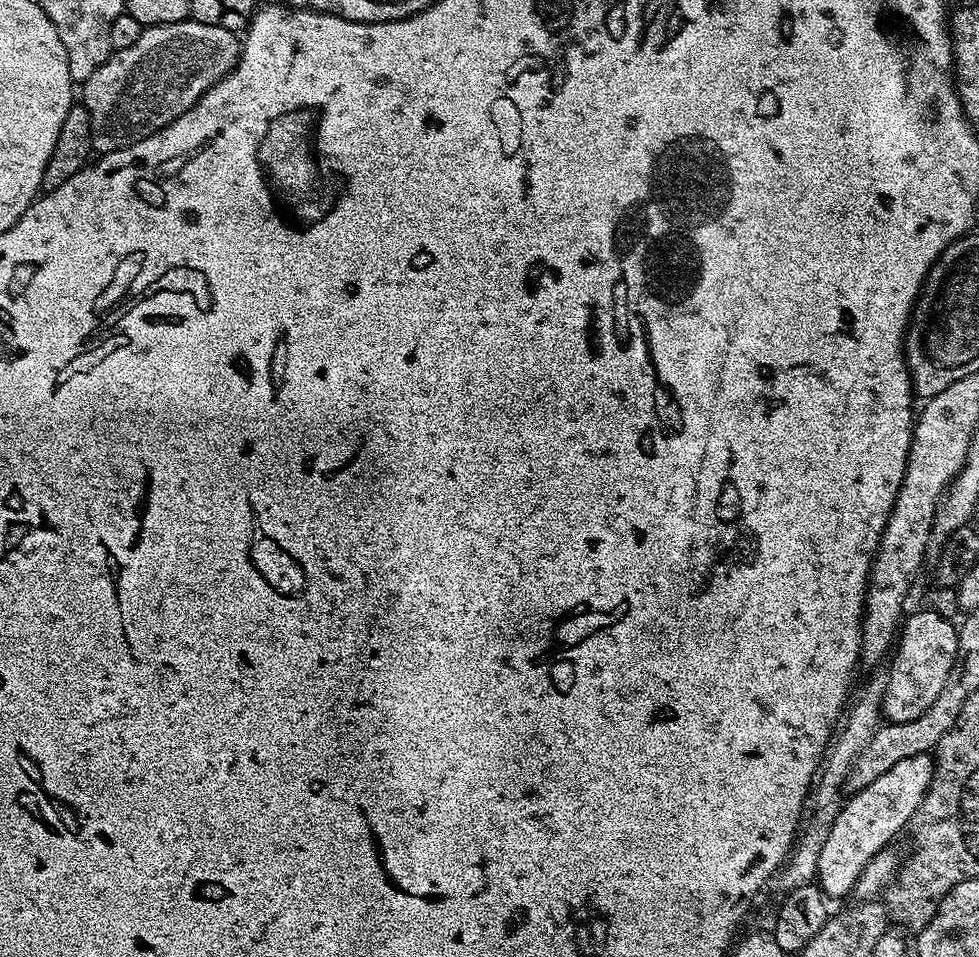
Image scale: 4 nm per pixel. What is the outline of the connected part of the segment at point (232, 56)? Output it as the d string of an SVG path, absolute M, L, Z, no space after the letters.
M191 18L173 24L154 24L145 27L144 33L134 42L134 46L113 51L98 70L83 85L82 103L92 119L92 147L103 154L122 150L149 132L157 132L186 114L208 90L213 88L227 72L232 71L240 59L241 41L237 33L222 26L210 26Z

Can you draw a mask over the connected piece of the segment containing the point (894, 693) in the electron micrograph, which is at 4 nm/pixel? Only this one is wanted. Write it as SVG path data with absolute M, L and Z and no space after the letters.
M931 610L916 612L910 616L903 621L899 629L898 639L886 668L888 681L880 711L883 719L889 724L914 722L914 718L926 714L926 710L934 706L934 698L942 694L942 686L956 661L958 628L953 621L942 618Z

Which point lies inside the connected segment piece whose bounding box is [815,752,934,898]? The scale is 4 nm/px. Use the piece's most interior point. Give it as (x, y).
(868, 821)

